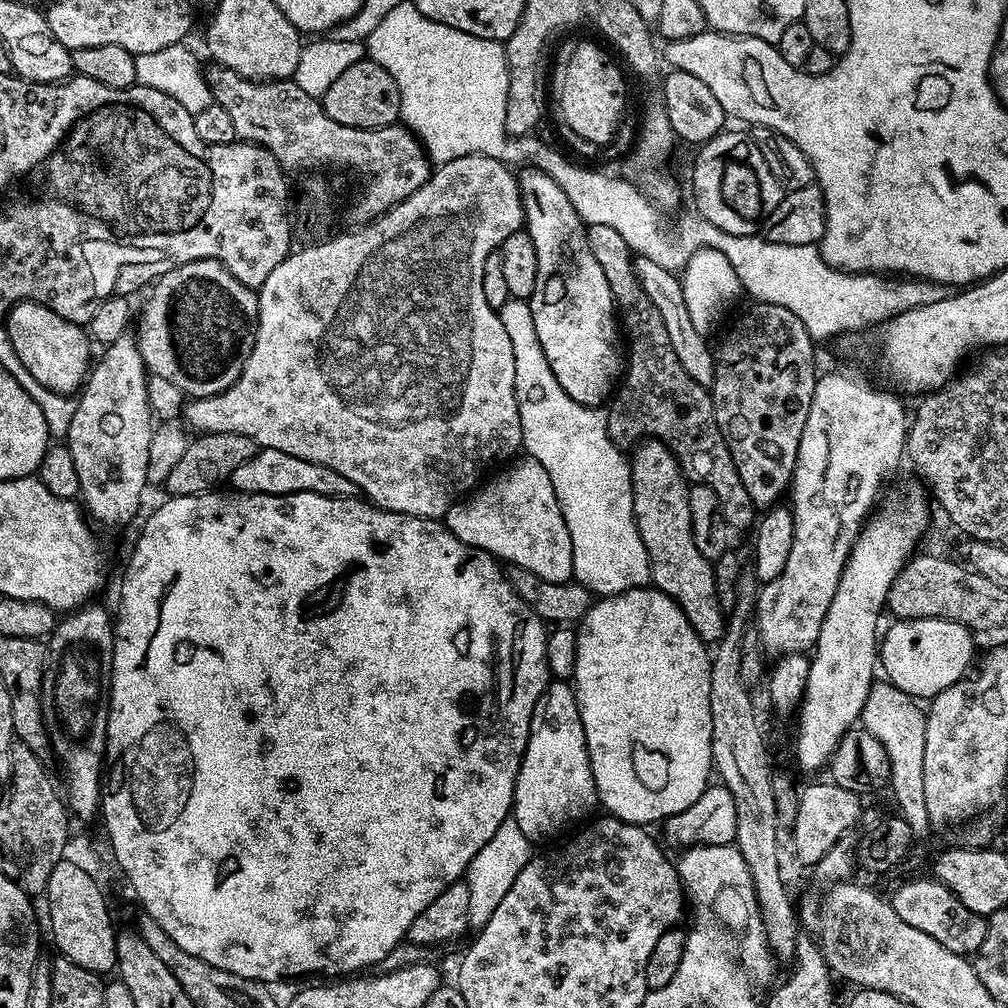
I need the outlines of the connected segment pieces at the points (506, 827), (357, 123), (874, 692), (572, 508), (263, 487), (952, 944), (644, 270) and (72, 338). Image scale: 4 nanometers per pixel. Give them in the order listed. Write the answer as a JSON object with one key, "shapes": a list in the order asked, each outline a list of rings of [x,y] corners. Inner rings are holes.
{"shapes":[[[[509,818],[502,822],[502,826],[498,826],[498,830],[494,830],[494,838],[490,838],[490,842],[486,842],[486,846],[482,846],[478,854],[474,854],[466,873],[466,883],[470,890],[468,923],[473,929],[483,928],[490,914],[498,910],[498,902],[506,898],[506,890],[514,886],[514,878],[522,874],[526,862],[532,859],[534,855],[532,848],[533,841],[528,840],[526,834],[522,834],[515,818]]],[[[367,58],[354,62],[350,70],[342,73],[330,85],[330,90],[326,90],[322,103],[326,114],[330,114],[334,122],[342,122],[342,126],[381,128],[400,120],[398,82],[394,82],[394,78],[390,78],[390,74],[382,70],[382,66]]],[[[876,680],[863,706],[860,724],[868,733],[874,734],[885,747],[891,764],[889,789],[900,806],[899,815],[903,816],[906,822],[910,822],[913,833],[920,834],[930,828],[923,781],[926,717],[923,709],[920,710],[915,704],[917,703],[913,697],[898,690],[887,680]]],[[[509,298],[498,311],[502,326],[506,326],[510,346],[514,346],[514,382],[516,401],[520,404],[524,439],[522,448],[531,459],[542,462],[542,466],[546,466],[546,474],[550,474],[562,518],[570,530],[572,574],[575,583],[581,584],[600,598],[617,596],[631,588],[645,587],[652,579],[652,567],[648,565],[646,546],[638,534],[634,518],[632,465],[629,457],[610,438],[607,415],[600,408],[587,408],[574,402],[574,398],[570,398],[570,394],[566,394],[566,390],[558,386],[558,378],[554,378],[554,370],[550,370],[538,342],[529,301]]],[[[260,448],[254,458],[250,458],[250,462],[242,462],[242,466],[234,470],[230,484],[238,492],[257,492],[271,496],[309,492],[323,496],[355,497],[358,492],[350,478],[342,478],[342,474],[338,474],[338,470],[330,470],[330,466],[310,462],[306,458],[294,458],[294,454],[282,454],[282,450],[269,448]]],[[[927,879],[908,880],[905,884],[897,886],[896,893],[890,896],[890,903],[898,914],[898,918],[902,918],[902,922],[906,922],[906,926],[914,926],[914,930],[922,930],[922,934],[930,934],[930,938],[934,938],[934,942],[942,942],[942,946],[954,954],[968,958],[979,952],[982,942],[986,938],[987,919],[981,913],[970,910],[962,901],[956,899],[955,894],[941,880]]],[[[636,256],[636,279],[640,288],[654,302],[654,310],[662,314],[662,322],[666,322],[666,334],[670,334],[670,346],[674,346],[674,354],[678,354],[678,362],[682,362],[682,370],[690,374],[694,382],[706,389],[711,389],[716,373],[716,357],[713,345],[708,345],[705,333],[694,330],[694,322],[690,322],[690,310],[686,310],[684,285],[681,277],[673,269],[658,266],[658,262],[650,262],[650,258]]],[[[21,300],[8,311],[6,327],[15,353],[42,386],[54,392],[72,394],[87,381],[93,345],[89,333],[81,325],[72,324],[44,304]]]]}

